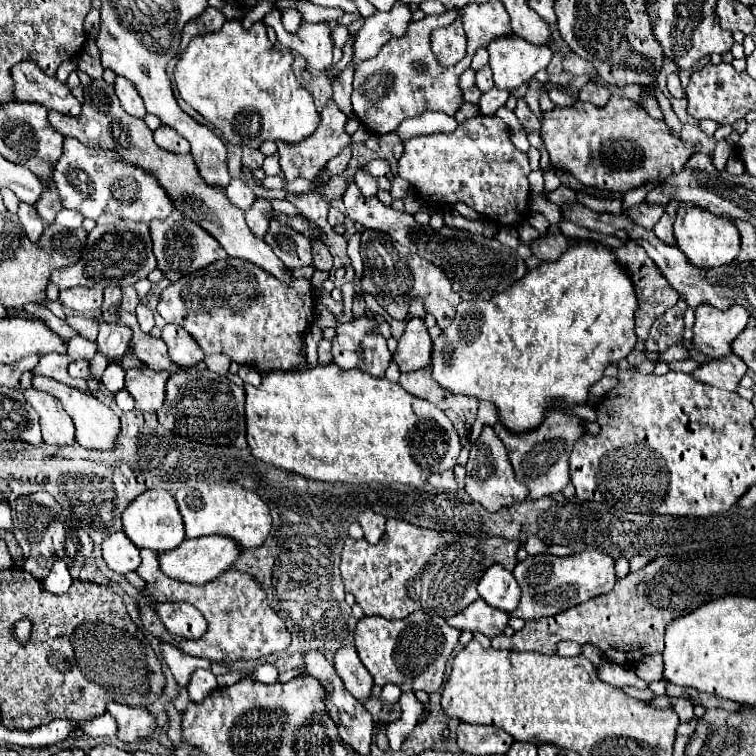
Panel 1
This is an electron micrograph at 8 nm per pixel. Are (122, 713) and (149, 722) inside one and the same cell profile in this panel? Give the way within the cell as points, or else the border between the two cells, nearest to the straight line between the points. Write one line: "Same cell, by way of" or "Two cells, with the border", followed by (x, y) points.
Same cell, by way of (134, 718)

